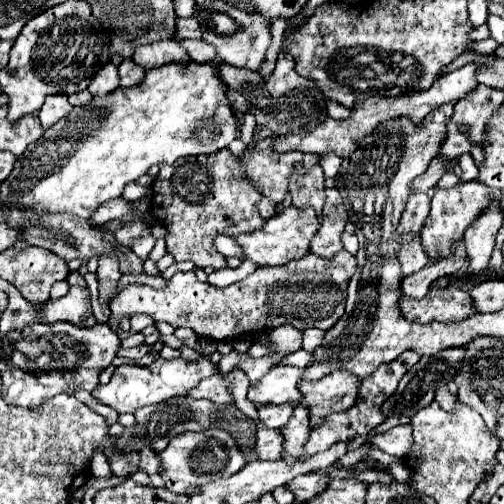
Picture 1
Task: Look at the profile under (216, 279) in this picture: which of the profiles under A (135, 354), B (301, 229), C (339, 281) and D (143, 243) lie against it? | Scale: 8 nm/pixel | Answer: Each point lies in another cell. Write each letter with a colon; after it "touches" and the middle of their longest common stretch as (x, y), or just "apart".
A: apart
B: touches (250, 261)
C: touches (234, 282)
D: apart

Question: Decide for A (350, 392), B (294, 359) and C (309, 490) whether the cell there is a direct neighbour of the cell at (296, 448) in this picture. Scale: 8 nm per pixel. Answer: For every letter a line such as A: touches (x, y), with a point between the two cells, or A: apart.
A: touches (307, 413)
B: apart
C: apart

